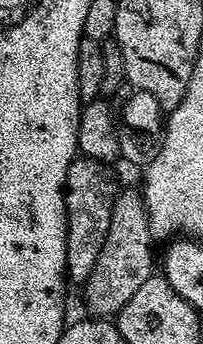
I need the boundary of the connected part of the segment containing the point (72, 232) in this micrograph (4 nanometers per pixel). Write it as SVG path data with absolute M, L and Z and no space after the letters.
M76 158L69 166L63 197L67 211L67 276L79 286L86 285L93 266L97 266L97 257L101 255L101 246L105 246L105 234L109 234L109 222L117 195L112 165L102 164L100 160Z

